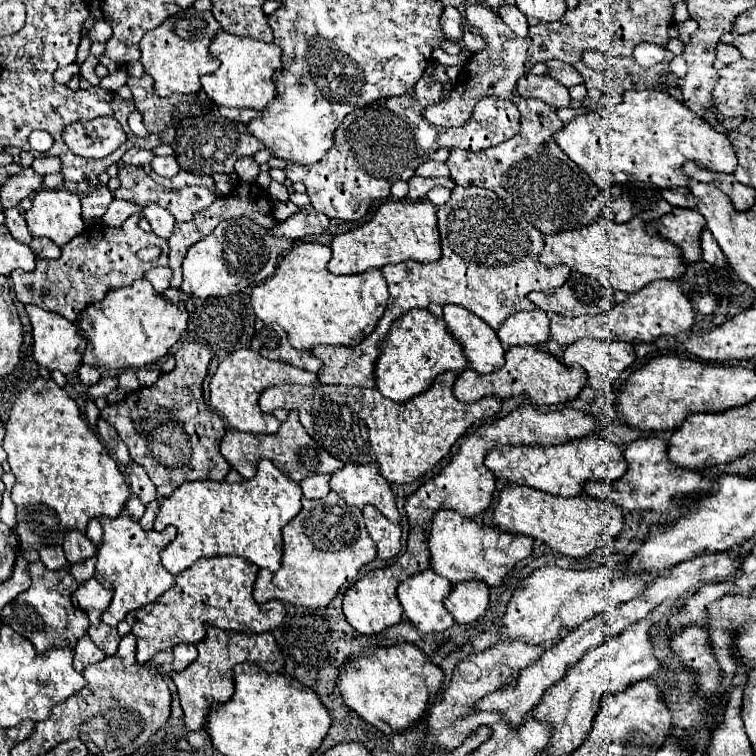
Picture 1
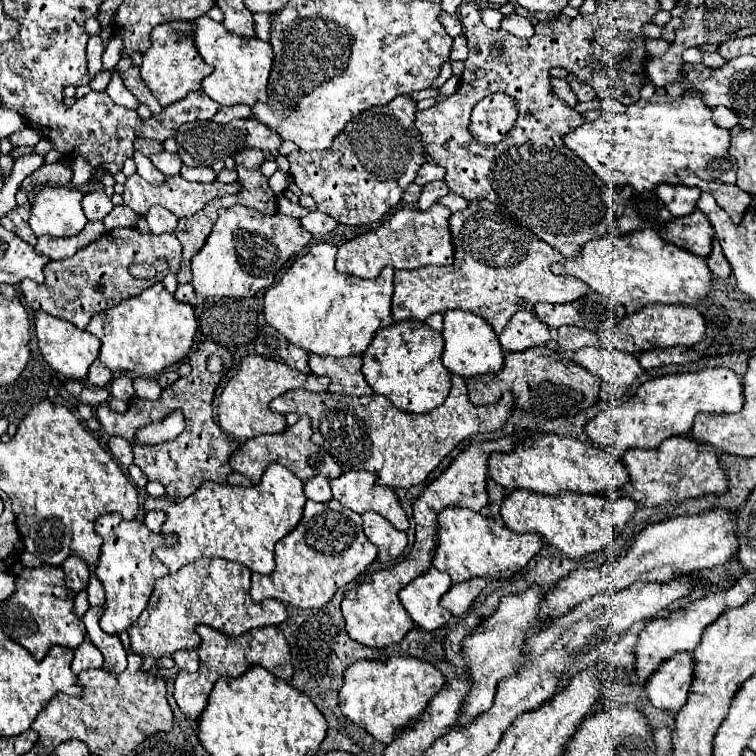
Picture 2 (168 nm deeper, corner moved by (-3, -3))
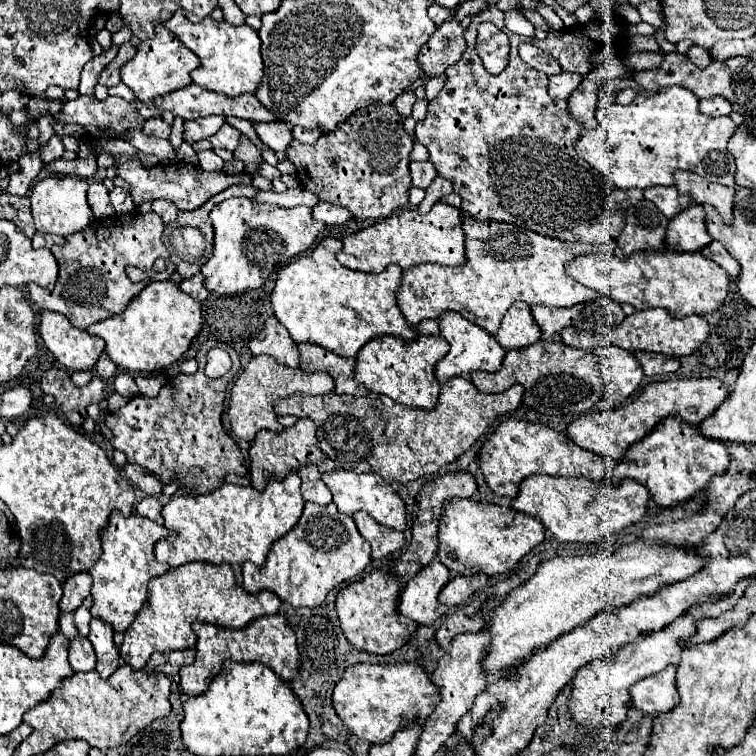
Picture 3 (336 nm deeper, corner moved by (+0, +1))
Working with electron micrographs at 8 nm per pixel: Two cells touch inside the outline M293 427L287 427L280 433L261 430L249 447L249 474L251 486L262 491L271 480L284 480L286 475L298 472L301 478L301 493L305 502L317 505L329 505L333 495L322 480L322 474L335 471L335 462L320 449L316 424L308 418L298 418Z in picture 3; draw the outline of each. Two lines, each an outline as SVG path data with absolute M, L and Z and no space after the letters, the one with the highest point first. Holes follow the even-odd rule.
M298 418L293 427L287 427L280 433L261 430L249 447L249 474L251 486L262 491L271 480L284 480L289 473L297 472L305 465L316 465L321 474L335 471L335 462L320 449L316 424L308 418Z
M305 465L297 472L301 478L301 493L305 502L317 503L322 506L333 502L333 495L322 480L322 474L316 465Z

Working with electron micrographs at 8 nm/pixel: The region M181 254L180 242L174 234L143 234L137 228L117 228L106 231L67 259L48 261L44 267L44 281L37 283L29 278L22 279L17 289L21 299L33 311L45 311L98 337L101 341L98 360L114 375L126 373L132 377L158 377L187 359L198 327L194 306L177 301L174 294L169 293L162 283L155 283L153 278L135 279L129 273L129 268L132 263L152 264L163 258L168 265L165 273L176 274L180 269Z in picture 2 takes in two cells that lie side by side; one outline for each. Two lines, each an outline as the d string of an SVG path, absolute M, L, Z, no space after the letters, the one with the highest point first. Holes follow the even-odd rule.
M117 228L106 231L67 259L48 261L44 267L44 281L37 283L29 278L22 279L17 289L21 299L33 311L45 311L85 330L93 315L111 309L123 299L139 295L155 283L153 278L135 279L129 273L132 263L152 264L163 258L168 265L165 273L176 274L180 269L181 254L180 242L174 234L143 234L137 228Z
M156 282L139 295L123 299L111 309L93 315L85 330L101 341L98 360L108 370L113 371L114 375L126 373L132 377L158 377L165 370L173 369L182 360L187 359L186 356L192 347L197 327L194 306L177 301L174 294L169 293L162 283Z

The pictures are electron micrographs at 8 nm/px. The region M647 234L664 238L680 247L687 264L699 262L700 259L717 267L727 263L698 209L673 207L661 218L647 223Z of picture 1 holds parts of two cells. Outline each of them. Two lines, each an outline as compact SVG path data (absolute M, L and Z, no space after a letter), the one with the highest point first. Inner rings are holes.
M673 207L670 212L647 223L647 234L664 238L680 247L687 264L699 262L702 257L701 234L705 219L698 209Z
M705 227L701 234L701 249L701 259L708 262L708 265L722 267L727 263L720 245L717 245L716 239L709 233L708 227Z

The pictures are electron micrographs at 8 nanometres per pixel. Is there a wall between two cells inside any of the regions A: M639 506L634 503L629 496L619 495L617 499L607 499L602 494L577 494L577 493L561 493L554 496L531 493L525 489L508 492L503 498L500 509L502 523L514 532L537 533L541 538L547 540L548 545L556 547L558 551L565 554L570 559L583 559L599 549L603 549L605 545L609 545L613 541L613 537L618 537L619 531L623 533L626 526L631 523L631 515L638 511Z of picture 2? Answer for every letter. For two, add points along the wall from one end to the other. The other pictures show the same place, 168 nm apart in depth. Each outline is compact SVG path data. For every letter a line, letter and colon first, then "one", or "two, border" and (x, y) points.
A: one

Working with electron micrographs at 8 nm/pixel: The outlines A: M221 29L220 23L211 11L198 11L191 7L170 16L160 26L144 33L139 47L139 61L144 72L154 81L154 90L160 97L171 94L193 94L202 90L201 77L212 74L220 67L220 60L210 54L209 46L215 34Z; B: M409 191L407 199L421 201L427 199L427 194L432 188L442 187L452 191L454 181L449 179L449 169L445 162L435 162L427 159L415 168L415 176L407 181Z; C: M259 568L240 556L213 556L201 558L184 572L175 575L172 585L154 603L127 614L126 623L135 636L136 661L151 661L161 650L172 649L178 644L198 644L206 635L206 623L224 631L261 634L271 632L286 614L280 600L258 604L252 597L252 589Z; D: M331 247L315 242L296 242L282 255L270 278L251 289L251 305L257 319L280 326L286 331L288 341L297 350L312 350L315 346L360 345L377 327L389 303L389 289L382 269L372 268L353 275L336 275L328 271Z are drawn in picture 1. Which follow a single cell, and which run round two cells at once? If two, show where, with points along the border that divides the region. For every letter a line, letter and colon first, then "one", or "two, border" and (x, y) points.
A: one
B: two, border (415, 175), (432, 176), (448, 177)
C: one
D: one

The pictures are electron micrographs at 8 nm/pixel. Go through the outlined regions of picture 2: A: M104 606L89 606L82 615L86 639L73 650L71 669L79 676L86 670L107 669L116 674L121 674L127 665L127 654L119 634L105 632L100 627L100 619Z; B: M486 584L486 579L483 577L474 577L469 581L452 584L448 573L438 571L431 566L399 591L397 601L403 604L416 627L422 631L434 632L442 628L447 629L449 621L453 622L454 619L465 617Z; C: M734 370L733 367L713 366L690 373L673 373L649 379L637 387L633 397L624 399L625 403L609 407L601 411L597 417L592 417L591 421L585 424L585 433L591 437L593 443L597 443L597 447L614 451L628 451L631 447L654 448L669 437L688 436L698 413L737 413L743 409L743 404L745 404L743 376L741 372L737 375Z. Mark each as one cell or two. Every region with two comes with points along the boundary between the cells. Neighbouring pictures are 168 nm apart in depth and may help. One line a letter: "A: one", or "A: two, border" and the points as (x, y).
A: two, border (86, 638), (100, 650), (103, 657), (102, 668)
B: two, border (452, 584), (440, 597), (439, 603), (453, 619)
C: one

